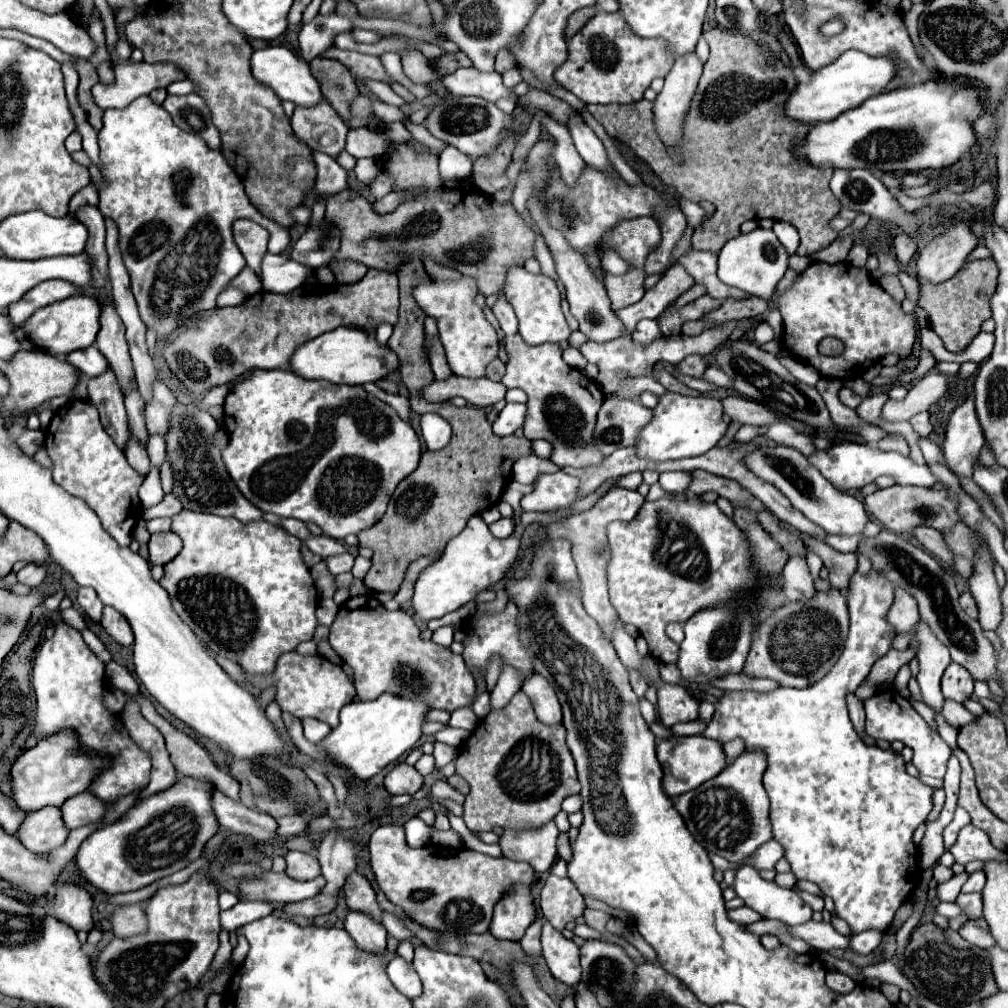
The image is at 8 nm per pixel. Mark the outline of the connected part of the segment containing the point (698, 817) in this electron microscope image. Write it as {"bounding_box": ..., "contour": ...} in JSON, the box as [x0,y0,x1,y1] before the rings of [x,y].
{"bounding_box":[675,752,773,866],"contour":[[[743,752],[715,778],[675,798],[675,808],[683,816],[693,838],[707,852],[715,852],[735,866],[743,866],[759,846],[773,838],[769,822],[769,796],[761,782],[765,768],[767,764],[761,752]]]}

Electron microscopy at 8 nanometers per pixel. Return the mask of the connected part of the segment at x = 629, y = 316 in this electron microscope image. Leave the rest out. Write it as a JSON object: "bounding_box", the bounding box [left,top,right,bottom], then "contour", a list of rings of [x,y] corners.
{"bounding_box":[615,266,693,334],"contour":[[[673,266],[653,288],[645,292],[645,296],[637,304],[617,310],[615,316],[623,322],[625,332],[633,334],[639,320],[643,318],[655,320],[681,292],[685,292],[691,286],[693,286],[693,278],[681,266]]]}

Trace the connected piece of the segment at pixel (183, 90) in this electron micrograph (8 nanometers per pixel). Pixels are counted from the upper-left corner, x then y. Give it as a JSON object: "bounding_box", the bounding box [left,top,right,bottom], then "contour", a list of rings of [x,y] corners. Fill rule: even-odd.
{"bounding_box":[167,80,197,96],"contour":[[[181,80],[181,82],[173,82],[173,84],[169,84],[169,86],[167,86],[167,92],[169,92],[169,94],[183,96],[183,94],[197,92],[197,86],[195,86],[191,80]]]}

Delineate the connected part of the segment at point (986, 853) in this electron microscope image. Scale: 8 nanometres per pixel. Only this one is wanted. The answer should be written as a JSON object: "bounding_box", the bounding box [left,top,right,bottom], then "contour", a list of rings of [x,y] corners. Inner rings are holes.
{"bounding_box":[949,824,1007,864],"contour":[[[967,824],[967,826],[961,828],[957,842],[951,846],[949,852],[955,856],[957,864],[967,864],[971,860],[1007,862],[1007,854],[993,848],[993,844],[989,842],[989,836],[973,824]]]}

